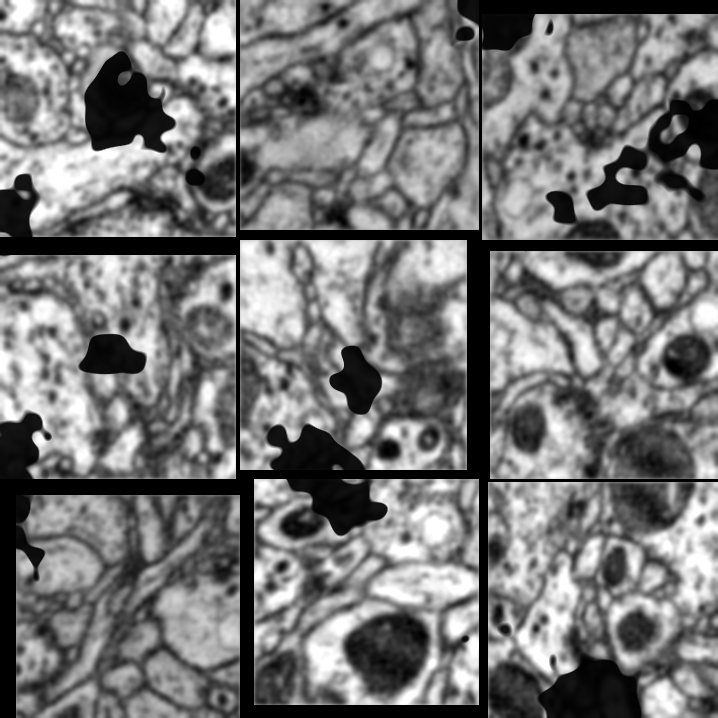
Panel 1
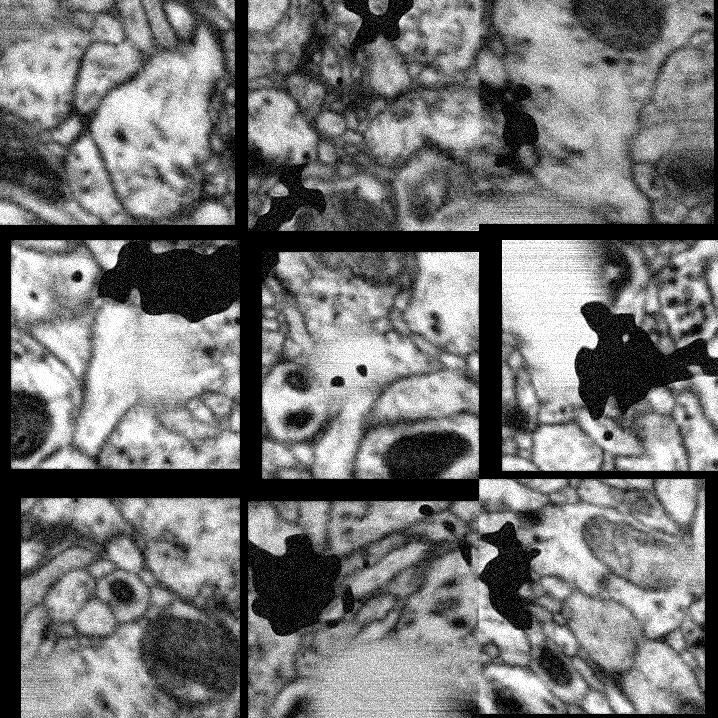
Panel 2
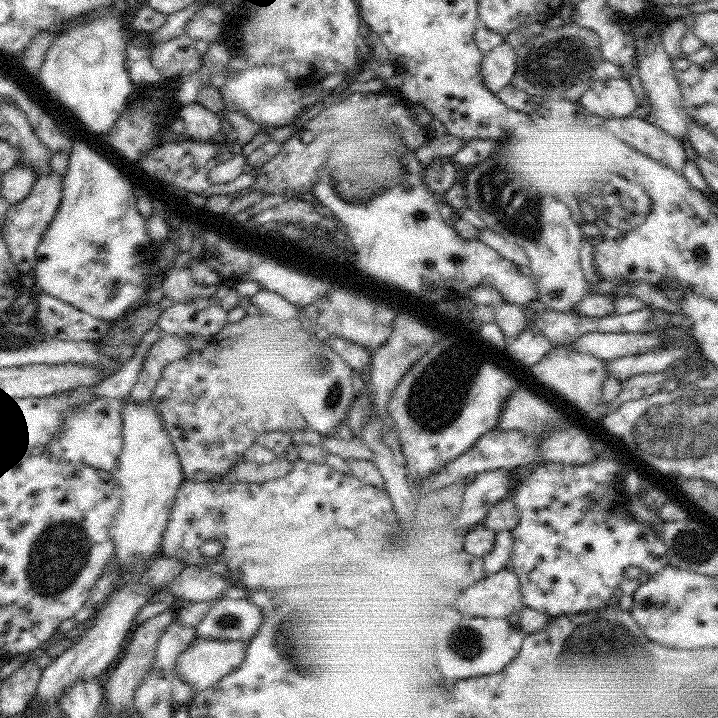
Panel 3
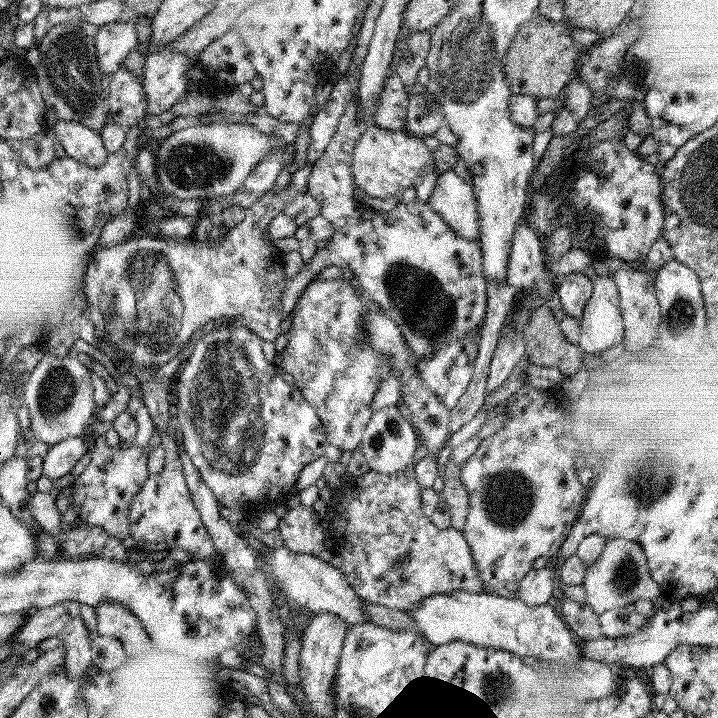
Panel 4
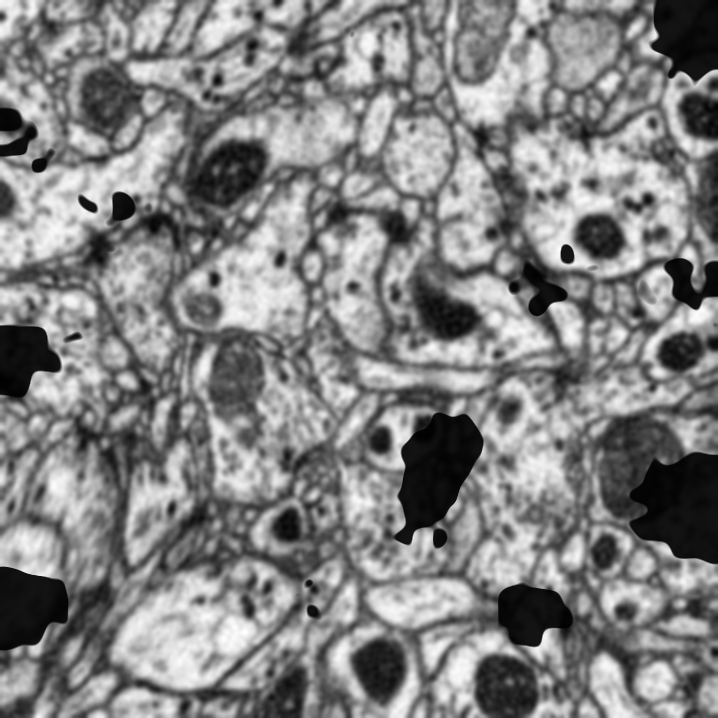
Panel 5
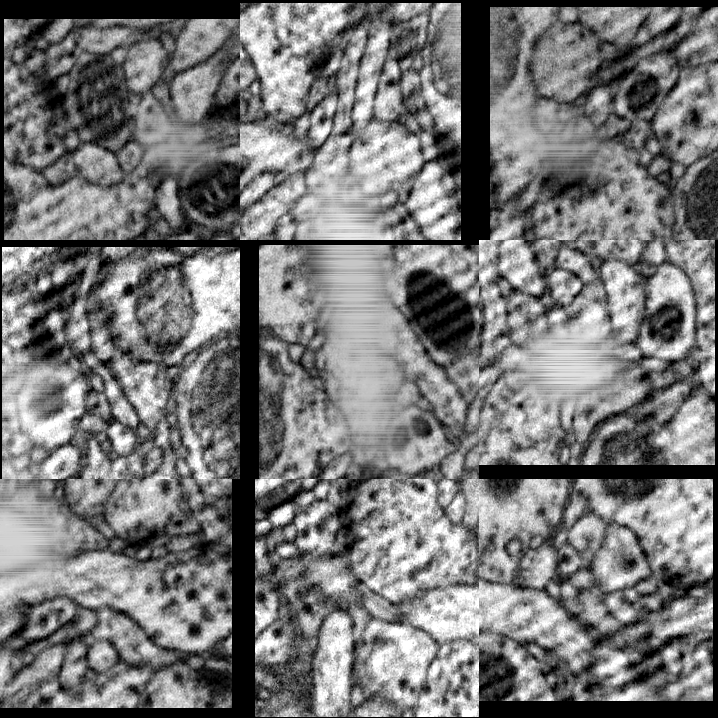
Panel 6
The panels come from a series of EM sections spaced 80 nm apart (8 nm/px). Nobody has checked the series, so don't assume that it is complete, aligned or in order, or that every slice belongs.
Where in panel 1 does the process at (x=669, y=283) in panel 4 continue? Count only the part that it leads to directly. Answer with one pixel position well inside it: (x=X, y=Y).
(x=696, y=344)

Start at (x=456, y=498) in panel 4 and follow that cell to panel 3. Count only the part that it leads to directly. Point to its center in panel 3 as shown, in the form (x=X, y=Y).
(x=261, y=475)

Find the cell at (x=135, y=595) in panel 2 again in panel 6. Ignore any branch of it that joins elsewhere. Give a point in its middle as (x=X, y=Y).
(x=586, y=537)

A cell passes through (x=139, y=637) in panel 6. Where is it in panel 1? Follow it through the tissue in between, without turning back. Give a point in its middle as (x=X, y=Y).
(x=166, y=675)

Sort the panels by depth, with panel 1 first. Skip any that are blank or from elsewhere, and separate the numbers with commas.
1, 5, 2, 3, 6, 4

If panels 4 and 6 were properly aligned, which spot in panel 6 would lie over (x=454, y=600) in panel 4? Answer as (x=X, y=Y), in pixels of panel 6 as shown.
(x=458, y=598)

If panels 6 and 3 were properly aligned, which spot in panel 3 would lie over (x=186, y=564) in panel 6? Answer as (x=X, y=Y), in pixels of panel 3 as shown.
(x=127, y=234)

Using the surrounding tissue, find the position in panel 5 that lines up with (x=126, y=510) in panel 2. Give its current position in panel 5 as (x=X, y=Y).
(x=528, y=573)

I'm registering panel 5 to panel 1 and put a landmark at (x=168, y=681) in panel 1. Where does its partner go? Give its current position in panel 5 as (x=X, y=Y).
(x=151, y=714)

